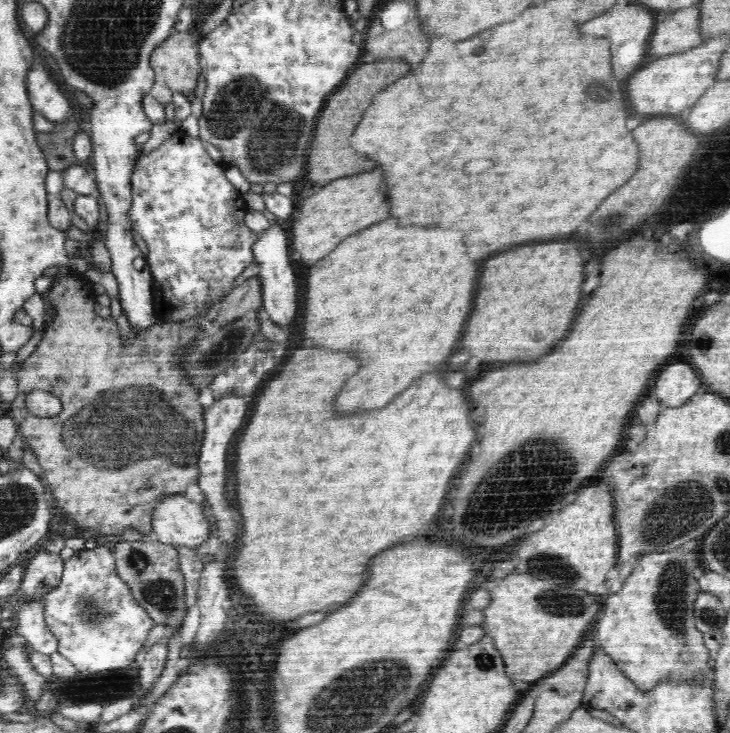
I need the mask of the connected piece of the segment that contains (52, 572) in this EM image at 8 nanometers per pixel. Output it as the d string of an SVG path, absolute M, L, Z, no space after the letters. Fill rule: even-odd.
M38 550L25 568L20 590L24 596L46 596L60 584L63 568L64 560L60 555Z

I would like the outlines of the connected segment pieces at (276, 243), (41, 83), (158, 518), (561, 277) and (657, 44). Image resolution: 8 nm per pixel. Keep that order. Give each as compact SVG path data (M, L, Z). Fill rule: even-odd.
M276 223L272 224L268 230L260 234L258 241L252 247L254 264L259 266L256 278L260 279L262 285L262 310L265 316L277 324L277 326L288 326L296 320L298 316L298 282L296 274L290 266L290 256L288 256L288 236Z
M32 68L32 72L28 72L28 96L32 96L35 112L52 123L64 122L73 116L76 104L68 100L62 86L54 82L50 72L44 68Z
M184 493L159 502L152 512L151 525L155 540L163 546L199 547L211 536L211 524L202 505L186 499Z
M572 242L518 246L488 260L480 274L482 290L476 294L476 304L468 318L462 344L472 356L476 354L484 362L486 358L490 362L504 362L508 358L532 358L550 352L572 328L582 298L580 288L584 280L580 276L584 270L584 258ZM526 342L528 348L524 350Z
M698 4L679 8L673 13L664 15L660 24L656 24L648 48L653 60L702 44L703 38L698 29L698 22L700 22Z

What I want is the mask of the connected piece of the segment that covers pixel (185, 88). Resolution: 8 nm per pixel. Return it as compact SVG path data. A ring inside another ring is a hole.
M198 28L186 32L174 30L165 42L152 52L150 64L173 92L188 95L198 84L201 72L199 44L203 36Z

